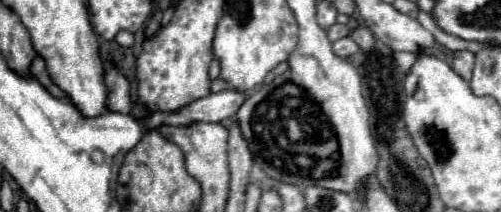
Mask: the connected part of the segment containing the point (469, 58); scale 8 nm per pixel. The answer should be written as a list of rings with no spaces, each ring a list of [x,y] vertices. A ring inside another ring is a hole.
[[[455,51],[453,53],[453,63],[451,67],[463,75],[463,79],[471,79],[471,71],[473,71],[473,65],[475,65],[475,53],[471,51]]]

